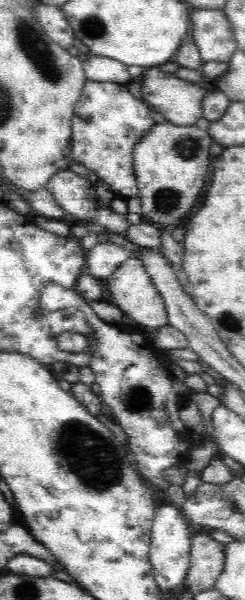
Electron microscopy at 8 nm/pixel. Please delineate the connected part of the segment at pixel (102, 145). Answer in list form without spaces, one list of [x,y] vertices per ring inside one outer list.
[[[87,79],[75,105],[68,162],[79,162],[95,172],[118,196],[131,199],[139,194],[133,172],[133,148],[153,128],[157,117],[143,100],[135,98],[127,83],[95,82]]]

